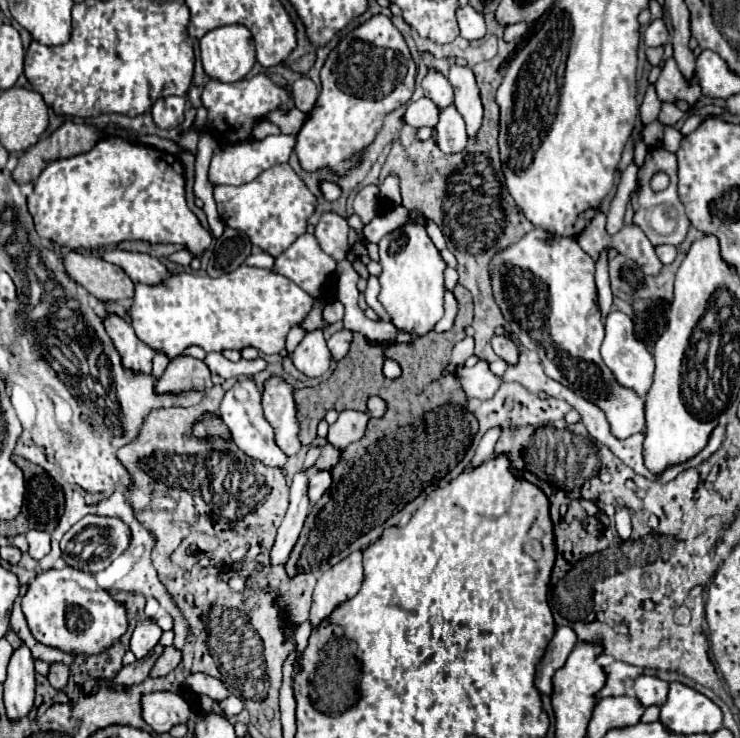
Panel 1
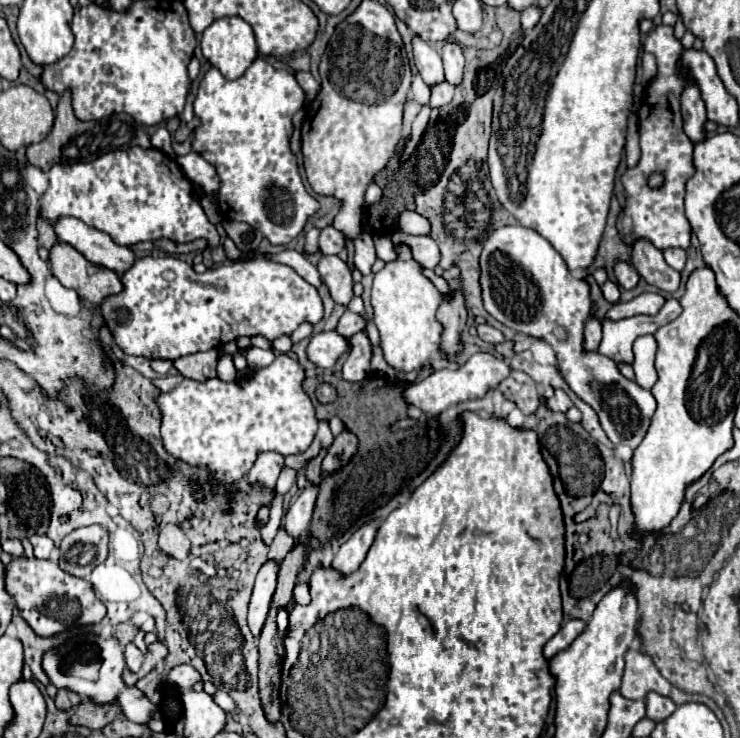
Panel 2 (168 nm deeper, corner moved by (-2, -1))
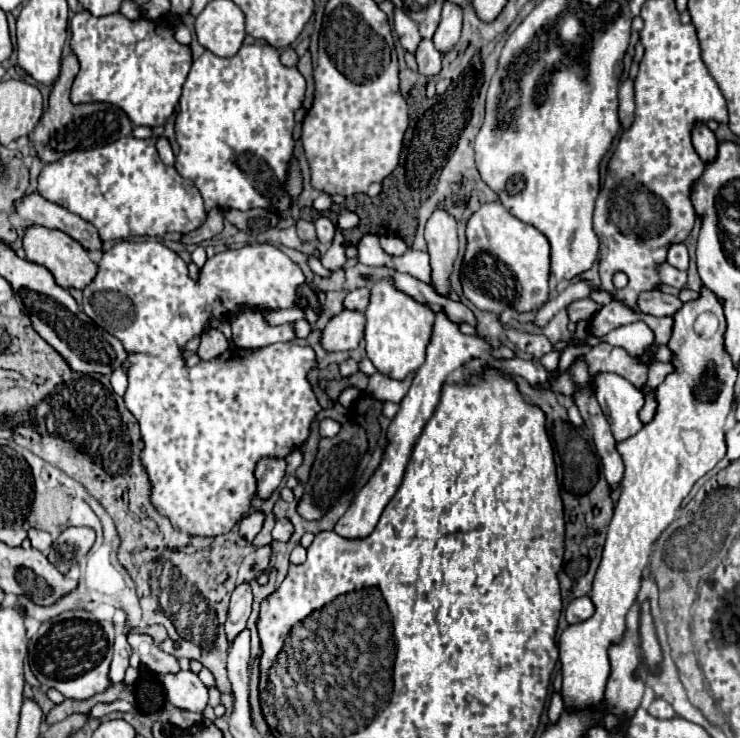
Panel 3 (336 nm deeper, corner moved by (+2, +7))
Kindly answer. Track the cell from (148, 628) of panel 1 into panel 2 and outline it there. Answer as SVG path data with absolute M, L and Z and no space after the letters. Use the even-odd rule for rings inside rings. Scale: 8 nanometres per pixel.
M126 644L126 648L124 648L124 660L126 660L126 668L130 672L138 672L140 666L142 666L142 662L144 662L144 656L142 656L142 652L134 644Z

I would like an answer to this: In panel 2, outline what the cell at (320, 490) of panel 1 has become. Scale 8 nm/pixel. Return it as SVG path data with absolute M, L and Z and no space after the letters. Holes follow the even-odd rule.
M310 484L296 500L294 504L288 508L288 512L285 513L284 530L298 538L300 534L304 534L308 530L308 524L312 520L312 510L314 510L314 502L316 502L316 494L318 494L318 488L314 484Z

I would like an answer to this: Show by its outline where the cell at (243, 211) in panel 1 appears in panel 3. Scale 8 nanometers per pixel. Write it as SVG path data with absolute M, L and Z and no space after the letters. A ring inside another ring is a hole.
M248 44L232 58L218 58L212 52L204 52L194 60L190 74L182 88L180 112L176 118L176 142L180 152L176 156L176 170L192 180L204 198L206 210L210 208L264 208L288 218L292 198L288 198L288 166L294 152L292 128L294 112L302 106L306 92L306 80L298 68L286 68L280 62L280 54L270 44Z

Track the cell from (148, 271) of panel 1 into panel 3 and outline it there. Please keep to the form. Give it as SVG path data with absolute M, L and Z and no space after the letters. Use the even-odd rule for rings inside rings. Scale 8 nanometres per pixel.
M40 194L24 196L22 200L18 200L16 210L18 216L32 226L62 230L72 240L80 242L88 252L102 250L102 240L98 236L98 230L90 222L84 222L80 216L72 214L70 210L64 210L62 206L44 200Z

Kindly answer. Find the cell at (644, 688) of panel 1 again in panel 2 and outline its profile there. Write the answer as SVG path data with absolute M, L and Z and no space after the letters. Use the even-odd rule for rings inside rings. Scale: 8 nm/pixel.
M648 694L646 706L648 706L646 716L654 722L666 720L676 710L676 704L670 698L660 698L660 694Z

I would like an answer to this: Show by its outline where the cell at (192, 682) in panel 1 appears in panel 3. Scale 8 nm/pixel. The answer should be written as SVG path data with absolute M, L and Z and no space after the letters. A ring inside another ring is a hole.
M128 634L128 642L130 642L132 650L140 656L140 662L144 666L148 666L152 672L156 672L156 674L176 674L176 670L180 670L178 658L162 652L154 644L154 640L150 640L150 636Z

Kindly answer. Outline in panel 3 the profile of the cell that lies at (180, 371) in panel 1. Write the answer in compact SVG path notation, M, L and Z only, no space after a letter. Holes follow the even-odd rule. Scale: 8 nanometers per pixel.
M208 330L202 334L196 354L200 356L200 360L212 360L212 358L218 358L220 354L224 354L224 350L228 350L226 336L220 330Z

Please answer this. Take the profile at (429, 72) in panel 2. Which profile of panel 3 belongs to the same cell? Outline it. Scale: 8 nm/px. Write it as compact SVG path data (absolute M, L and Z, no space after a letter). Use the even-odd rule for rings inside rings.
M396 10L396 14L394 14L394 30L400 36L400 44L410 54L416 54L416 46L422 42L422 36L418 32L416 22L412 22L412 18L408 18L402 10Z

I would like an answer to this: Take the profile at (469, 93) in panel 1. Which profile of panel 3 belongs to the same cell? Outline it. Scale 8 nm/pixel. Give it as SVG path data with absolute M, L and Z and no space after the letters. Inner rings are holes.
M446 2L442 8L442 20L434 34L434 46L440 54L448 54L460 38L462 32L462 8Z

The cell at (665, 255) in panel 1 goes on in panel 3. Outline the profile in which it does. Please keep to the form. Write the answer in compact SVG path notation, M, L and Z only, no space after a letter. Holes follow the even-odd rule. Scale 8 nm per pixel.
M672 244L668 250L668 264L672 264L678 270L686 270L688 268L688 250L684 244Z

